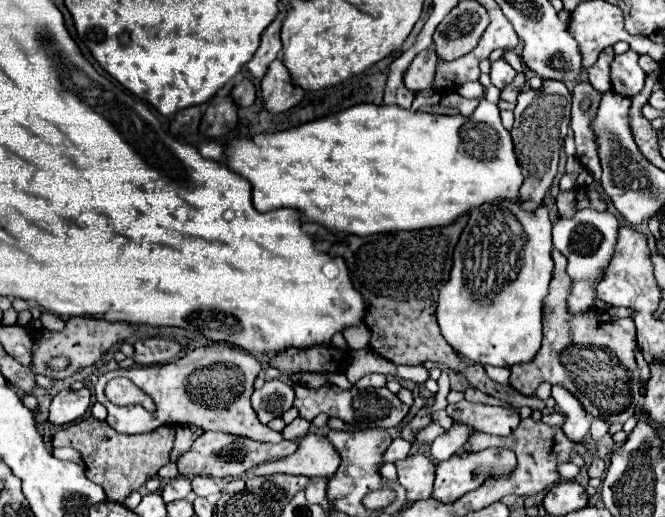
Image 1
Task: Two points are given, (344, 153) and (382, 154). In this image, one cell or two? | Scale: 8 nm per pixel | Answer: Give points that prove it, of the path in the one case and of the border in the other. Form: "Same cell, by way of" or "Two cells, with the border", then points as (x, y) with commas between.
Same cell, by way of (362, 153)

